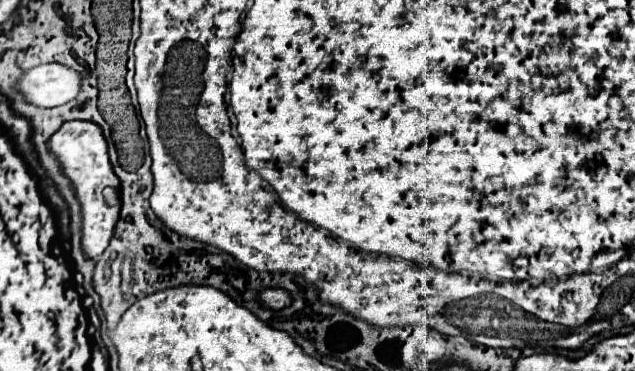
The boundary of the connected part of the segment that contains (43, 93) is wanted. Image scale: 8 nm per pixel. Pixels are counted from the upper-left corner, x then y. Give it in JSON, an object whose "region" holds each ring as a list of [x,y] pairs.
{"region":[[[51,62],[29,70],[23,80],[19,80],[17,88],[29,102],[43,108],[53,108],[75,100],[81,90],[81,82],[81,72],[59,62]]]}

